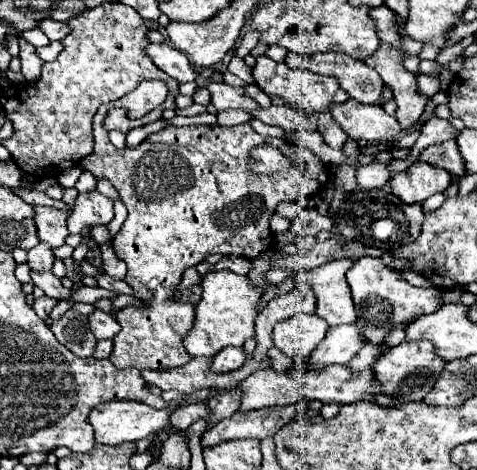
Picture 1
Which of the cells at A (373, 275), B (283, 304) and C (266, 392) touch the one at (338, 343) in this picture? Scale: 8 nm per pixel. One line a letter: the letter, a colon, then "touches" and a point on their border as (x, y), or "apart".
A: touches (360, 333)
B: apart
C: touches (326, 366)

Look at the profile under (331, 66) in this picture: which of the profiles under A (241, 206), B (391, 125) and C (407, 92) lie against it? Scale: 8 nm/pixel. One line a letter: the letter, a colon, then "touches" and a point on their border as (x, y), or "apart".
A: apart
B: touches (364, 102)
C: touches (376, 72)

